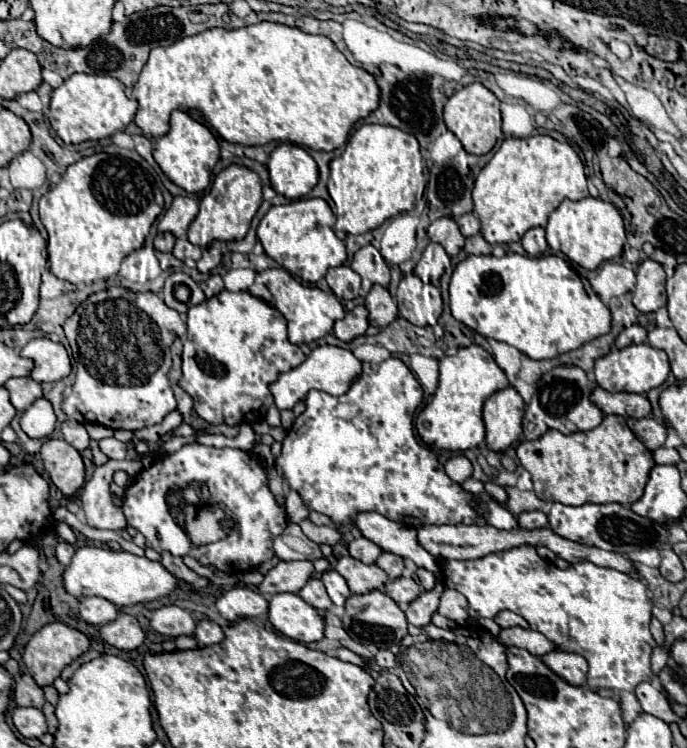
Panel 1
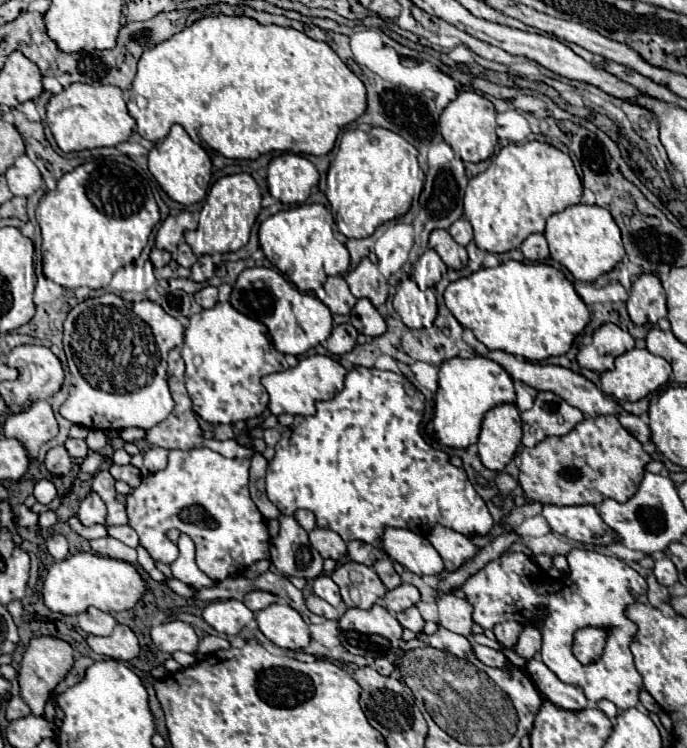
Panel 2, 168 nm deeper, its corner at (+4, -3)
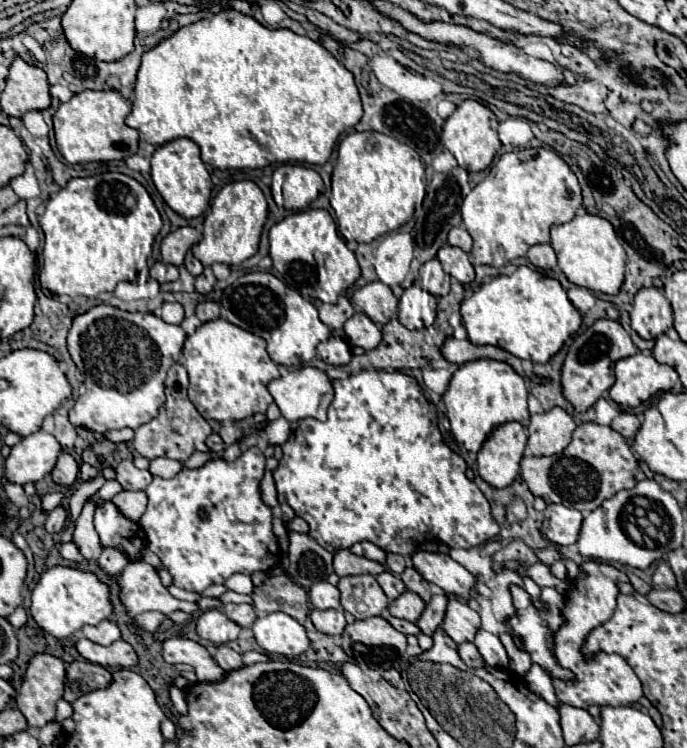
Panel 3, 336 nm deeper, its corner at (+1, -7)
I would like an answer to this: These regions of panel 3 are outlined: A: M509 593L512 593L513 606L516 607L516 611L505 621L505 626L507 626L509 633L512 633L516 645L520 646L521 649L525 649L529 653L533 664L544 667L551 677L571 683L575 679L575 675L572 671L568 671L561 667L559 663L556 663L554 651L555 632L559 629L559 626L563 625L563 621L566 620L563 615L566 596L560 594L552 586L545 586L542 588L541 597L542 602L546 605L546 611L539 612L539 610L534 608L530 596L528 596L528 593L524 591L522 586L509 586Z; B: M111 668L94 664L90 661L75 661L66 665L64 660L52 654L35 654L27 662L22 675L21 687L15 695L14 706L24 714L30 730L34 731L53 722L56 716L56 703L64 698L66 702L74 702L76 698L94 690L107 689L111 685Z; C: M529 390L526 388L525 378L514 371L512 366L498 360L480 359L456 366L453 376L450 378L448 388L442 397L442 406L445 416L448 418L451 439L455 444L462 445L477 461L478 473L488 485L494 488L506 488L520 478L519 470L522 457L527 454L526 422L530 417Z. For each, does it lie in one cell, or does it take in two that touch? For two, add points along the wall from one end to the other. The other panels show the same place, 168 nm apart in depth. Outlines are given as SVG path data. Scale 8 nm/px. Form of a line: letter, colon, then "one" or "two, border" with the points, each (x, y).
A: one
B: two, border (67, 665), (64, 681), (63, 697)
C: two, border (523, 423), (516, 420), (500, 423), (483, 440), (475, 454)

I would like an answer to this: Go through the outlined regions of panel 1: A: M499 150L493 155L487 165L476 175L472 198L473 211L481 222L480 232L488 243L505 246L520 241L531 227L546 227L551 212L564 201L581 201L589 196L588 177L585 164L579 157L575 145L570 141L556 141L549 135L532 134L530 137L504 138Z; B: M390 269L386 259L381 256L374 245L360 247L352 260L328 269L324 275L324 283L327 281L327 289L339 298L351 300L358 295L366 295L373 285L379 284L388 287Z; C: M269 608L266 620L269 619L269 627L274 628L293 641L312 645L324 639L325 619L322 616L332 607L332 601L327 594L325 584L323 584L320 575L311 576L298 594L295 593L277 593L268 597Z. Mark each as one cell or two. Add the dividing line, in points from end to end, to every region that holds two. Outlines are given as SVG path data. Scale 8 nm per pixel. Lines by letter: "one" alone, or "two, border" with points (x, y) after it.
A: one
B: two, border (348, 261), (349, 265), (360, 276), (361, 291), (363, 293)
C: two, border (297, 594), (310, 604), (322, 613)

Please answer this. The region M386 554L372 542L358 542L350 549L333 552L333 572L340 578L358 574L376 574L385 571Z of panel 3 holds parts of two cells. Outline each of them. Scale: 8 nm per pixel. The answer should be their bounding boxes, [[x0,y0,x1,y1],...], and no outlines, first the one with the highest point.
[[350,542,387,565],[332,549,386,578]]

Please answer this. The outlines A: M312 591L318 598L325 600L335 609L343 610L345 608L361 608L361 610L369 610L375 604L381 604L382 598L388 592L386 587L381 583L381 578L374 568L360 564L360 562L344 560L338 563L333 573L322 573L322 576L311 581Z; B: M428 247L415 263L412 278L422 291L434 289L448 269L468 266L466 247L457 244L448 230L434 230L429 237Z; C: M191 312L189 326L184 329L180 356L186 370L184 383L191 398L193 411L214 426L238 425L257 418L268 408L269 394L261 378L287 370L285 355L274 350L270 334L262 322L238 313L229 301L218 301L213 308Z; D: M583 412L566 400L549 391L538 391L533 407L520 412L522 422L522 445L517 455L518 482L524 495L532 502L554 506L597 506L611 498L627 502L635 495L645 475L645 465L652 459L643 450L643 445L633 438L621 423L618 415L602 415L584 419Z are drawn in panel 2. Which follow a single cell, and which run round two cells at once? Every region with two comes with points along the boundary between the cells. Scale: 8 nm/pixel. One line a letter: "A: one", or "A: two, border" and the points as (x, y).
A: two, border (329, 574), (332, 581), (338, 587), (344, 605)
B: two, border (427, 248), (430, 247), (448, 266)
C: one
D: two, border (583, 418), (562, 435), (549, 435), (543, 441), (531, 447), (521, 447)

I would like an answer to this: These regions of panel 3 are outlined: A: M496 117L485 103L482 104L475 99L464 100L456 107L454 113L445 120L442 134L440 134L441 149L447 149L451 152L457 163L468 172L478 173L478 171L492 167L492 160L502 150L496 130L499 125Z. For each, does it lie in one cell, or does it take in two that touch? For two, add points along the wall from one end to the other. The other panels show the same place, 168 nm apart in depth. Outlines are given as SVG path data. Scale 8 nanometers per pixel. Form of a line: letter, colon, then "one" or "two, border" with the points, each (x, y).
A: one

